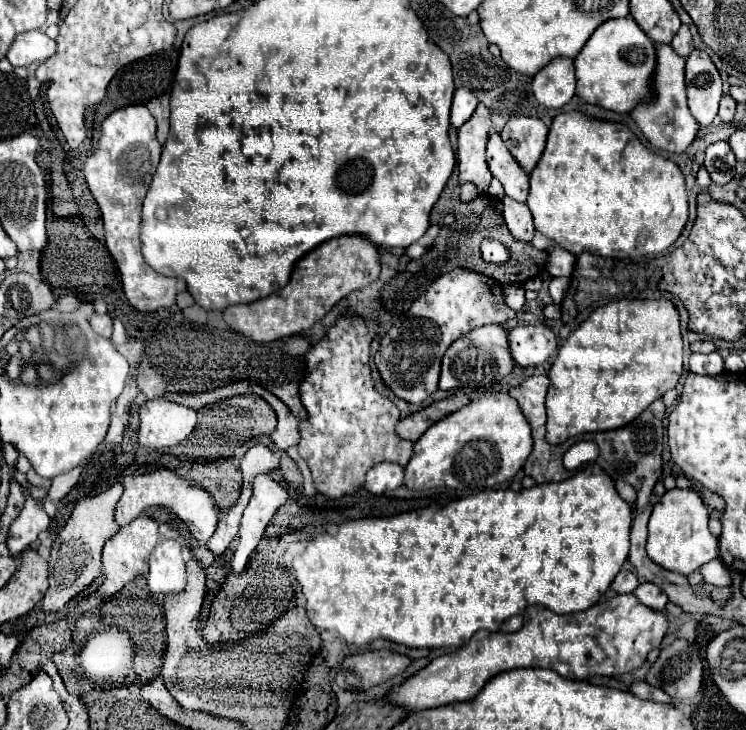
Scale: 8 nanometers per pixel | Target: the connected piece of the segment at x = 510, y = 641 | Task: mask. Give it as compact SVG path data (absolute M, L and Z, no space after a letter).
M632 593L600 601L586 611L558 615L546 607L530 605L524 613L524 625L516 633L478 631L470 643L454 653L436 657L404 685L388 693L390 701L410 711L432 709L456 701L468 701L478 695L488 679L502 671L518 667L554 669L566 679L586 679L588 675L622 675L646 663L652 649L658 649L668 631L664 613L646 609Z

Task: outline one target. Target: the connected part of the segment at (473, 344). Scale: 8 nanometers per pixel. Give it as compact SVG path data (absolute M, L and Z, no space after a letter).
M484 325L466 333L458 341L450 345L442 359L442 373L440 373L440 389L478 389L482 385L492 385L504 377L508 377L516 367L516 361L510 355L508 345L508 331L502 325Z

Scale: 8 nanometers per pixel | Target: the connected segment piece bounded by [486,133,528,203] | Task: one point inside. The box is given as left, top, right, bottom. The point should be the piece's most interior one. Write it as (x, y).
(504, 168)

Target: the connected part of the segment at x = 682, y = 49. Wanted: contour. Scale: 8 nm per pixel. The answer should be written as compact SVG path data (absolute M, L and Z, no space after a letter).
M682 25L682 27L678 29L678 33L674 35L672 47L674 47L674 51L676 51L678 55L682 55L682 57L688 57L690 51L694 49L694 45L692 45L692 35L690 35L690 29L688 29L686 25Z

